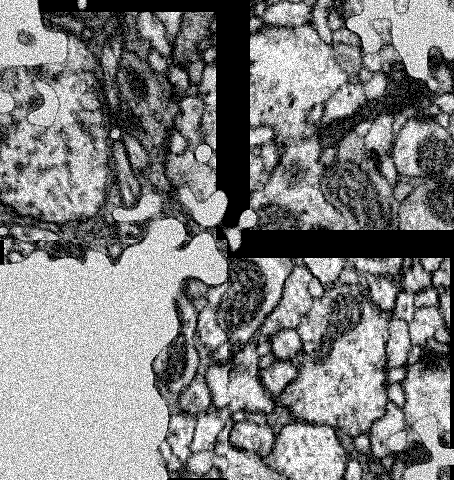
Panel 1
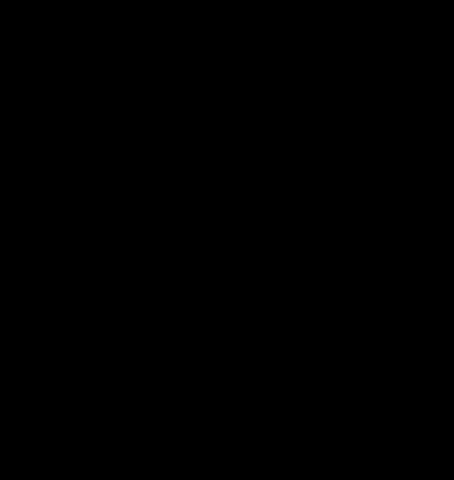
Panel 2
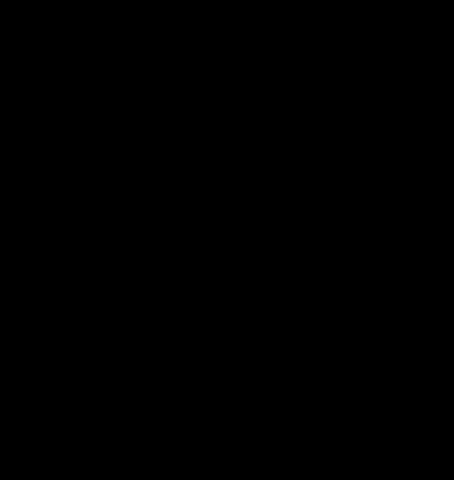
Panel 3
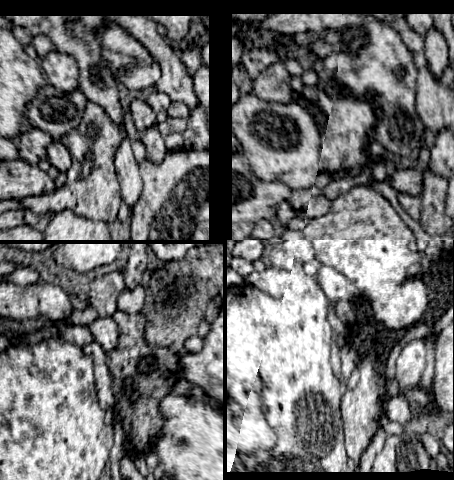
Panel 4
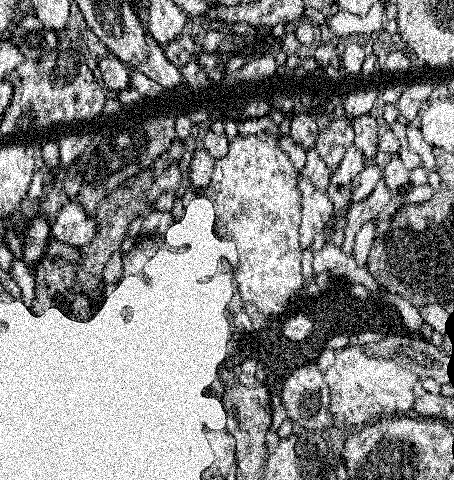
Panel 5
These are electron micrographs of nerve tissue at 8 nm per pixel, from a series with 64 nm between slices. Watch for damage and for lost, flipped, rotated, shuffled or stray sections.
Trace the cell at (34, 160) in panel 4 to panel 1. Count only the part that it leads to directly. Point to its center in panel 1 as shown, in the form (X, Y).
(297, 303)

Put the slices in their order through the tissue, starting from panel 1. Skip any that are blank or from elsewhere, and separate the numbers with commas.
1, 5, 4

